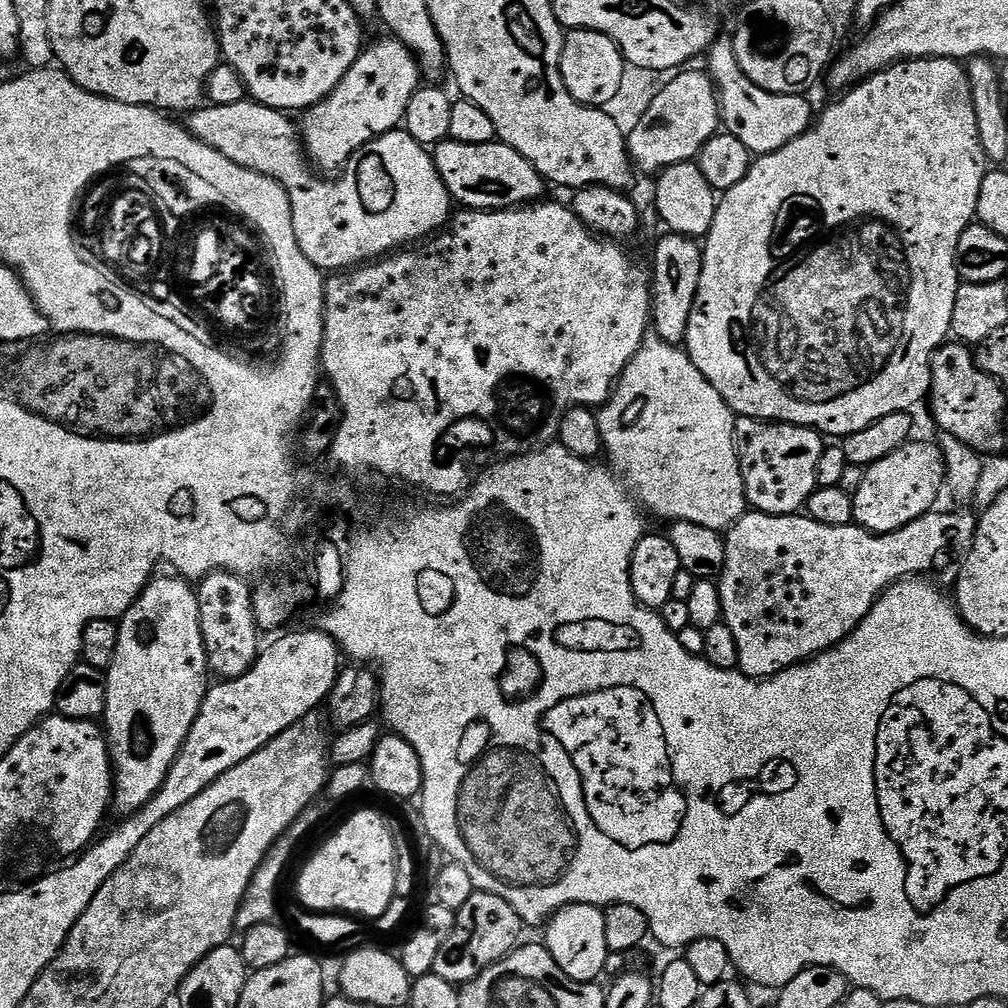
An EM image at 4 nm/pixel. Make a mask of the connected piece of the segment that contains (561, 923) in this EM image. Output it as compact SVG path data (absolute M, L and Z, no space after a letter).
M568 904L548 917L543 932L544 947L548 949L554 962L562 966L567 976L583 984L591 984L601 979L599 976L603 974L610 959L606 946L606 918L603 907L595 904Z

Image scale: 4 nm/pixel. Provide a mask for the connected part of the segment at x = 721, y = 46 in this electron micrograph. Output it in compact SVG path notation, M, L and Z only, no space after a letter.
M717 38L706 53L707 60L706 71L711 76L712 83L716 85L716 94L720 98L720 122L723 131L729 132L734 138L738 138L738 142L742 142L742 146L746 146L746 150L750 150L753 157L759 158L782 150L782 146L794 142L794 138L806 134L812 127L814 112L812 116L812 104L808 101L809 97L807 95L783 96L782 94L774 94L762 90L762 86L750 82L750 78L746 78L742 66L738 66L738 54L734 54L731 39Z

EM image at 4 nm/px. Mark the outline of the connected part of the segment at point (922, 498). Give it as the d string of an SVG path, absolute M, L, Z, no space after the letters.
M909 442L882 462L869 464L864 470L862 486L858 486L854 502L854 521L867 532L893 532L937 507L936 499L946 485L944 453L935 443Z

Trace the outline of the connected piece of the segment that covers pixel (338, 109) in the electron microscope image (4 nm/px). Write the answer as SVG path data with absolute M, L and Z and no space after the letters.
M387 39L377 44L369 43L336 89L303 113L304 150L321 173L339 173L362 146L388 132L397 131L404 123L406 106L410 106L410 98L422 84L420 67L403 42Z

